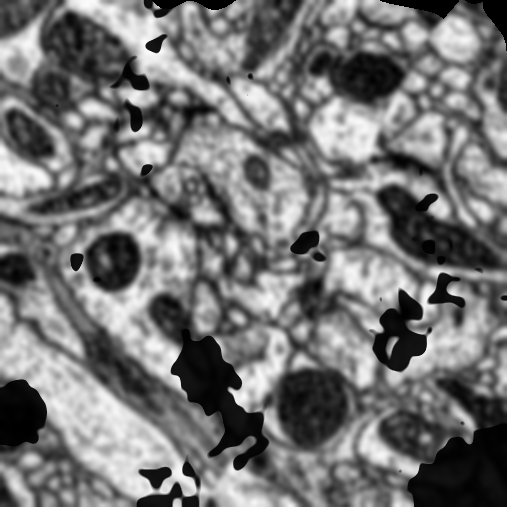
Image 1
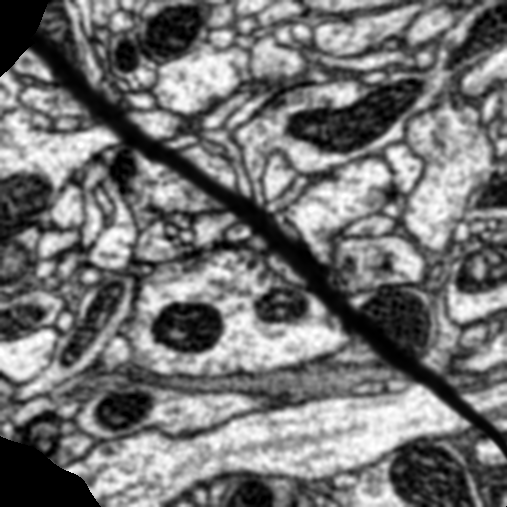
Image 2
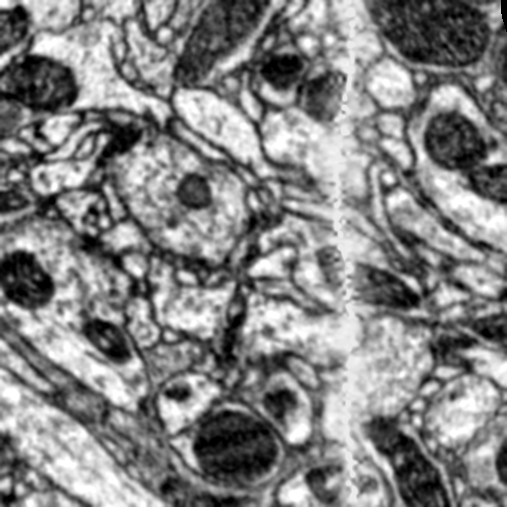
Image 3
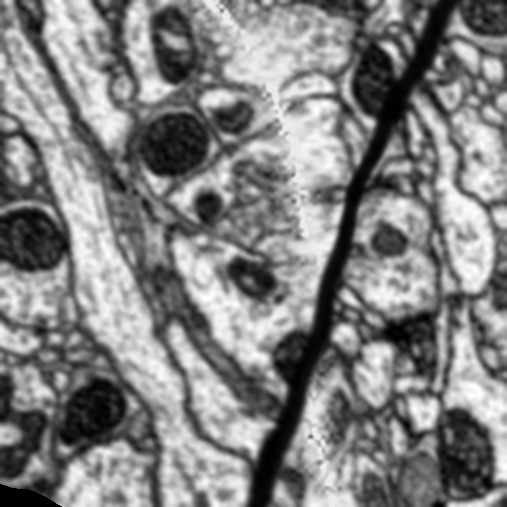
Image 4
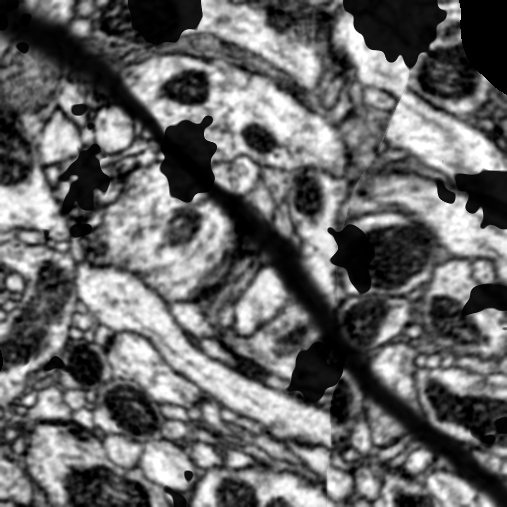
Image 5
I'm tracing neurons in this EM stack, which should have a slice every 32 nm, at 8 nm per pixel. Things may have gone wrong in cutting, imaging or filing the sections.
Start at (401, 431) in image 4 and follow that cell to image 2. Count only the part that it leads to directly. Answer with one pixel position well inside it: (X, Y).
(44, 268)

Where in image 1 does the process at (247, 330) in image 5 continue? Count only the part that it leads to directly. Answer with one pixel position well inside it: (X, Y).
(348, 225)

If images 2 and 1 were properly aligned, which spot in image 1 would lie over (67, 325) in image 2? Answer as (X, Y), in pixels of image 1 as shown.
(60, 185)

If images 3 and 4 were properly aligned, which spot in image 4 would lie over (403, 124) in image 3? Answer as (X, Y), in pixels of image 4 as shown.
(496, 62)

